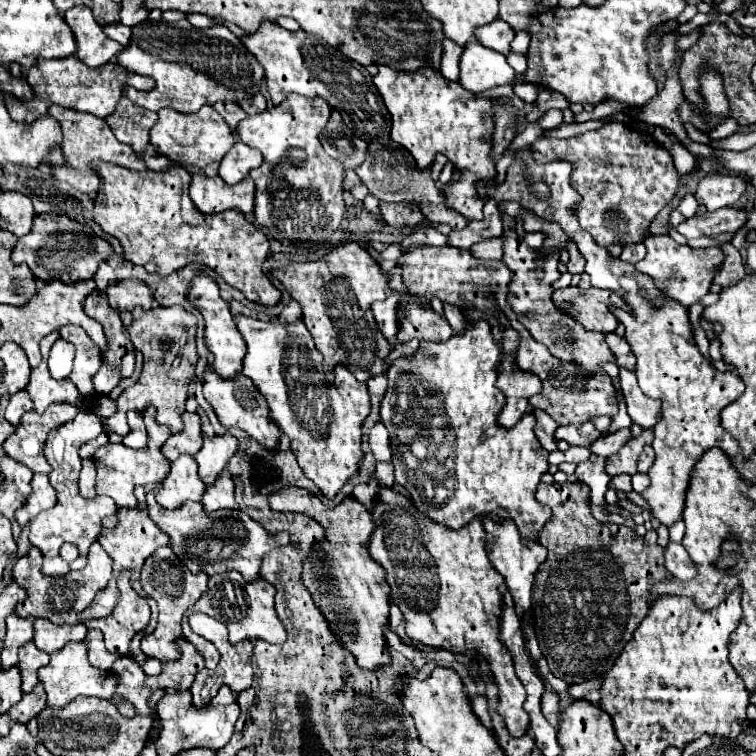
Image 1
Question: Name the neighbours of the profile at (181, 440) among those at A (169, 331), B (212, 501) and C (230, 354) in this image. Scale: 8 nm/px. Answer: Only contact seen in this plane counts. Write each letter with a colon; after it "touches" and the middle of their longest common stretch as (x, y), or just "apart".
A: touches (182, 423)
B: apart
C: apart

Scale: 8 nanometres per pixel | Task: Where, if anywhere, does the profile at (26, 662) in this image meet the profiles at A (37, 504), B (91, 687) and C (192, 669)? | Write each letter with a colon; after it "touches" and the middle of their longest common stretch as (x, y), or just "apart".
A: apart
B: touches (42, 667)
C: apart

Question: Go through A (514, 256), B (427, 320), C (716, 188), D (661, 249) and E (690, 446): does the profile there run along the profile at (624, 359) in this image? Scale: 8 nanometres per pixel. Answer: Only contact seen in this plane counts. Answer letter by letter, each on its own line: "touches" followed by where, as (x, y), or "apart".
A: touches (609, 348)
B: apart
C: apart
D: apart
E: touches (631, 351)

